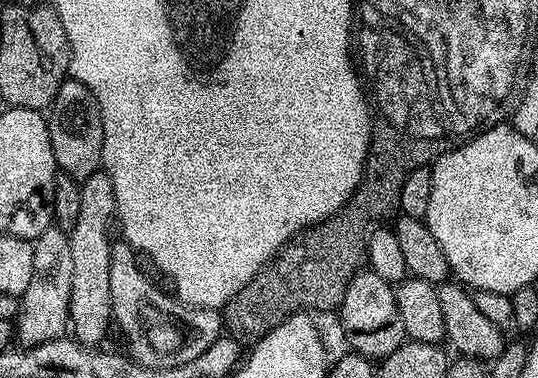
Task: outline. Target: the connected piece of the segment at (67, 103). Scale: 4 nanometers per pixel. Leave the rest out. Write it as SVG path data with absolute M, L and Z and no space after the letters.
M66 78L53 99L47 117L52 152L60 172L78 181L86 179L102 166L102 119L97 99L82 82Z

